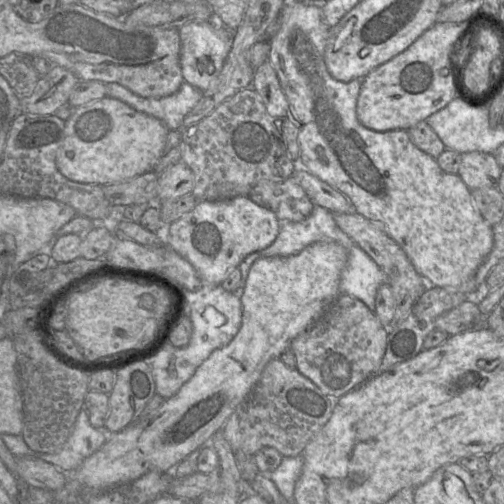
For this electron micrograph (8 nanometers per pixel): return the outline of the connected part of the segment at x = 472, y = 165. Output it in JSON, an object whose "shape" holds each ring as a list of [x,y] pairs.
{"shape":[[[468,152],[461,154],[458,176],[470,189],[497,188],[502,168],[492,154]]]}

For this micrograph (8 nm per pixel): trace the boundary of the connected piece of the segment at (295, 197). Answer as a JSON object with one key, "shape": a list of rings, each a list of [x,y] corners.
{"shape":[[[293,177],[283,182],[259,181],[249,192],[258,205],[275,213],[281,223],[301,222],[308,218],[314,208],[303,188]]]}

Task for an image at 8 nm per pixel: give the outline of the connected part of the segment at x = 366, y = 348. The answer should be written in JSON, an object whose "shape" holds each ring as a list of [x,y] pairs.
{"shape":[[[340,293],[316,322],[292,340],[296,368],[324,394],[338,399],[378,373],[388,330],[361,300]]]}

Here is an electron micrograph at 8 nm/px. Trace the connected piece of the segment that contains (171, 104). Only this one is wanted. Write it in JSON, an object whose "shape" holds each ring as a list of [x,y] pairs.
{"shape":[[[187,82],[180,89],[163,98],[144,98],[117,83],[106,83],[107,97],[118,99],[133,109],[162,121],[169,130],[178,130],[184,117],[196,106],[203,91]]]}

